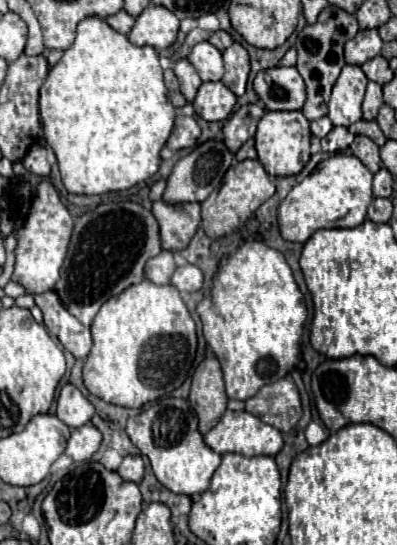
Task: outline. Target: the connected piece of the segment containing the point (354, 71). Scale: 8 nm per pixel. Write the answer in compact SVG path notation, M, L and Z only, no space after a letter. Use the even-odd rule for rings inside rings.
M344 65L328 103L328 119L334 125L350 127L362 119L362 99L366 91L366 75L360 65Z

